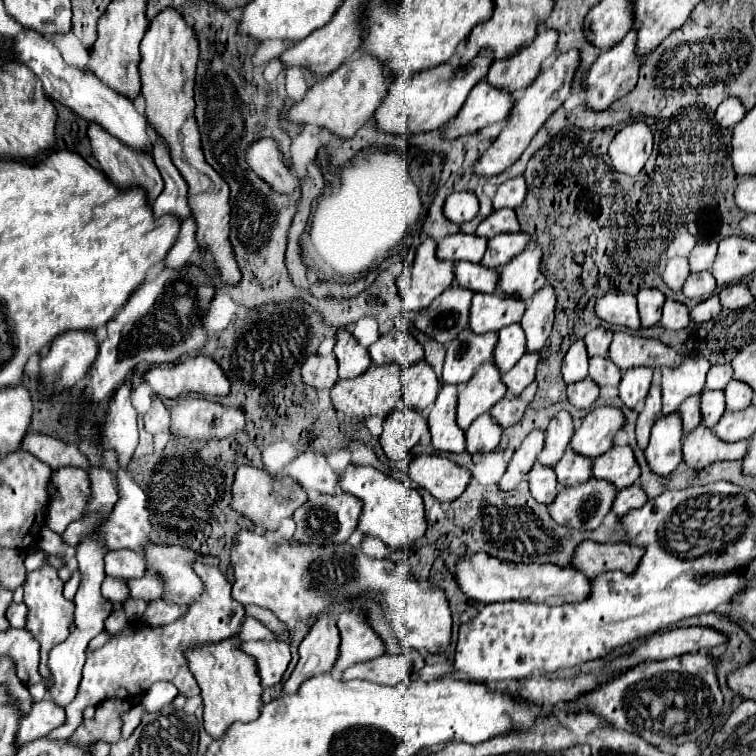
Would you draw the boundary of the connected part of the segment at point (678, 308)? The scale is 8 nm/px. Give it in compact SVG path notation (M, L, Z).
M667 298L665 306L663 306L663 318L661 318L661 326L669 328L669 330L681 330L689 324L689 308L677 300Z

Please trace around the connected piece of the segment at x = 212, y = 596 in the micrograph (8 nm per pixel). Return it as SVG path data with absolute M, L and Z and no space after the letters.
M195 564L195 572L205 582L205 594L195 600L185 616L175 620L173 624L165 626L143 626L133 624L123 630L121 634L113 636L105 646L97 650L87 650L87 662L83 666L83 680L79 684L79 692L75 700L65 708L67 720L55 728L49 738L71 738L75 728L83 722L83 710L87 706L97 706L107 698L123 698L133 700L135 696L147 692L147 688L157 680L173 682L179 688L179 694L183 696L197 696L199 686L195 684L195 678L191 676L191 670L187 670L187 658L185 652L193 650L197 646L215 644L219 640L231 638L239 632L241 618L245 616L243 606L232 596L232 584L225 578L225 574L219 572L217 566L205 566Z

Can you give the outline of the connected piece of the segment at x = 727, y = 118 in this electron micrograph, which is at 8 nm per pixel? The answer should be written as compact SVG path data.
M729 96L727 100L723 100L715 112L717 116L717 122L721 126L727 126L727 128L733 128L743 116L745 116L745 108L743 108L743 102L735 96Z

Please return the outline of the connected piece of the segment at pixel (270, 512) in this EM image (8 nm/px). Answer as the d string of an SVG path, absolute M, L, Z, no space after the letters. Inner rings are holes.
M241 466L235 474L233 504L231 504L239 514L251 518L255 524L261 522L267 532L277 530L283 518L293 516L293 512L307 502L307 492L303 492L299 484L293 484L295 480L271 480L271 476L273 474L267 474L263 468ZM251 498L257 498L253 506L251 506Z

